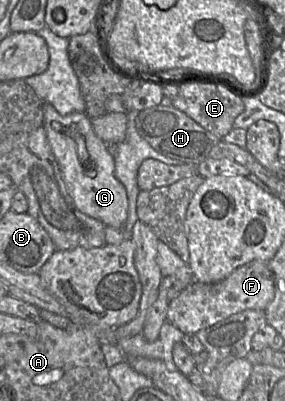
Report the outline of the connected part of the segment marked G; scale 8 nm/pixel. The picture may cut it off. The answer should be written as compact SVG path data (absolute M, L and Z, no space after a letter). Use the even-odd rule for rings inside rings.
M49 103L42 104L43 127L52 153L58 164L66 189L74 204L83 214L102 222L105 226L123 229L128 217L128 198L124 185L115 177L115 160L108 146L95 134L91 120L85 113L60 115ZM64 129L74 129L84 138L85 148L92 168L84 169L78 157L77 142L65 134Z

